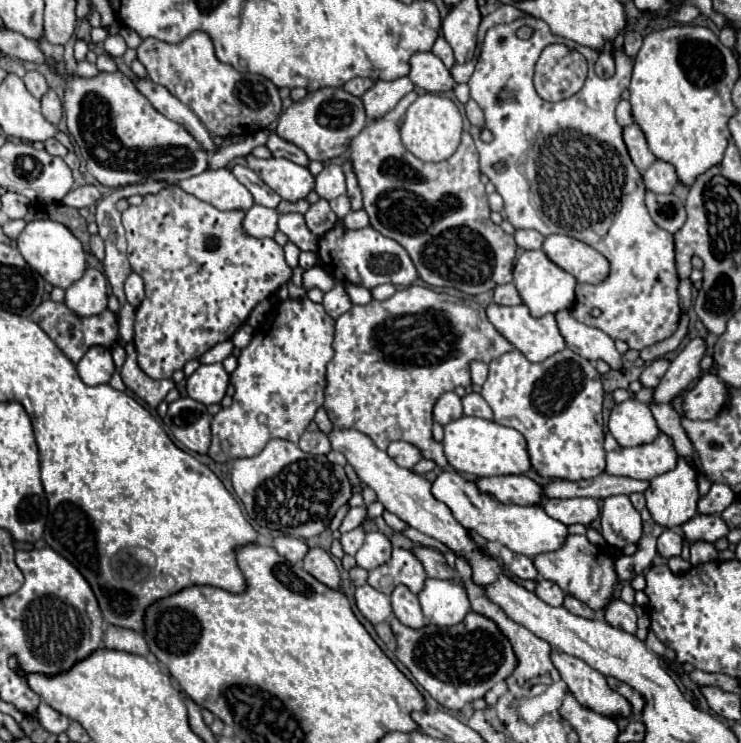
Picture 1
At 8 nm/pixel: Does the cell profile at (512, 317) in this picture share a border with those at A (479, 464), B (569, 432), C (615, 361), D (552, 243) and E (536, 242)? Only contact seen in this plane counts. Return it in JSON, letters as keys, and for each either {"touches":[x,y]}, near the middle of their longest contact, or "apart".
{"A":"apart","B":{"touches":[537,361]},"C":{"touches":[559,331]},"D":"apart","E":"apart"}

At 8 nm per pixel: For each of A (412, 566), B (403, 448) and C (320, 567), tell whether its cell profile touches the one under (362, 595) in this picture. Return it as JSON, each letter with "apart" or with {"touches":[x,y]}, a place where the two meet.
{"A":{"touches":[377,589]},"B":"apart","C":"apart"}

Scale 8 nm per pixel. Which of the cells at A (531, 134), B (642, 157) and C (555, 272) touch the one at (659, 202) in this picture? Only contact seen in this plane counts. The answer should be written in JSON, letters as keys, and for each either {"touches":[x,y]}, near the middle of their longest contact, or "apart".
{"A":{"touches":[655,222]},"B":"apart","C":"apart"}

